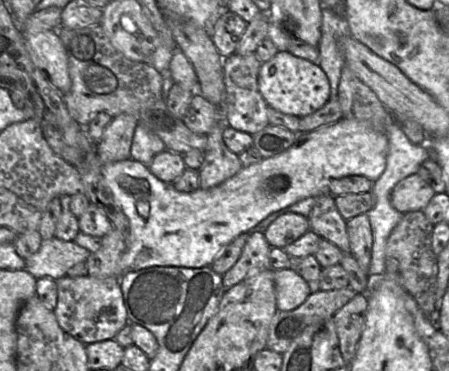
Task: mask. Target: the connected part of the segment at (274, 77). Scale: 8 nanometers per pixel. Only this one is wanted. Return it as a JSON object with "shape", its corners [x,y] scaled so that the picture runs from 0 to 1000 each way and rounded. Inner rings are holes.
{"shape":[[[619,137],[606,159],[581,173],[575,243],[597,288],[664,318],[695,307],[735,267],[735,224],[717,183],[641,137]]]}

